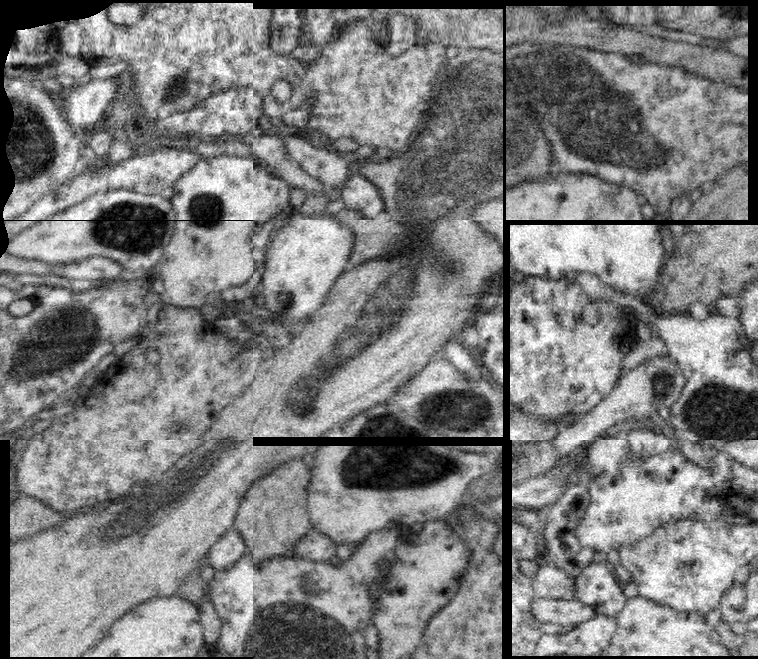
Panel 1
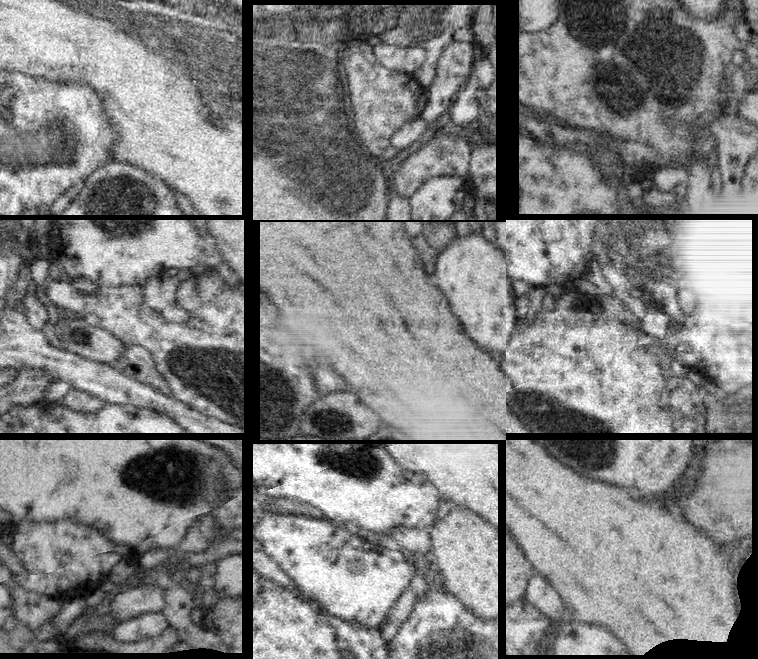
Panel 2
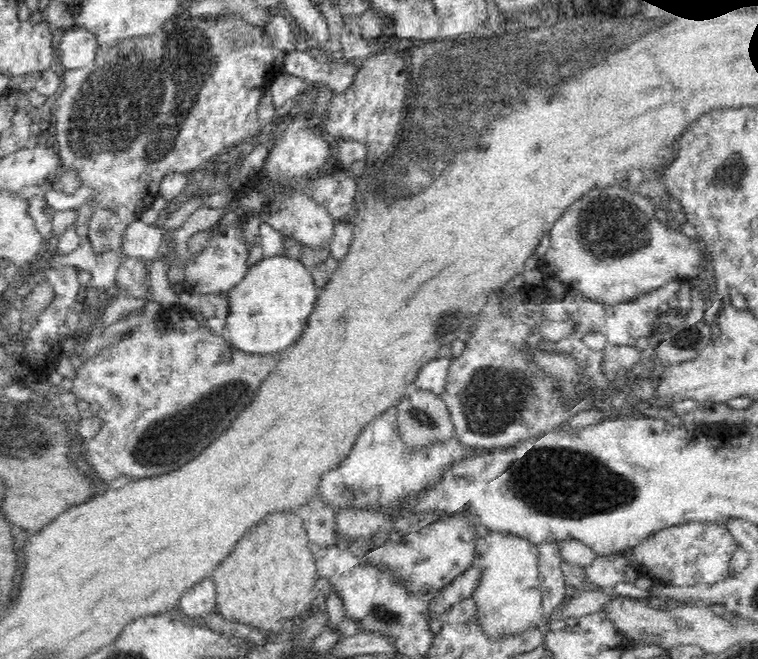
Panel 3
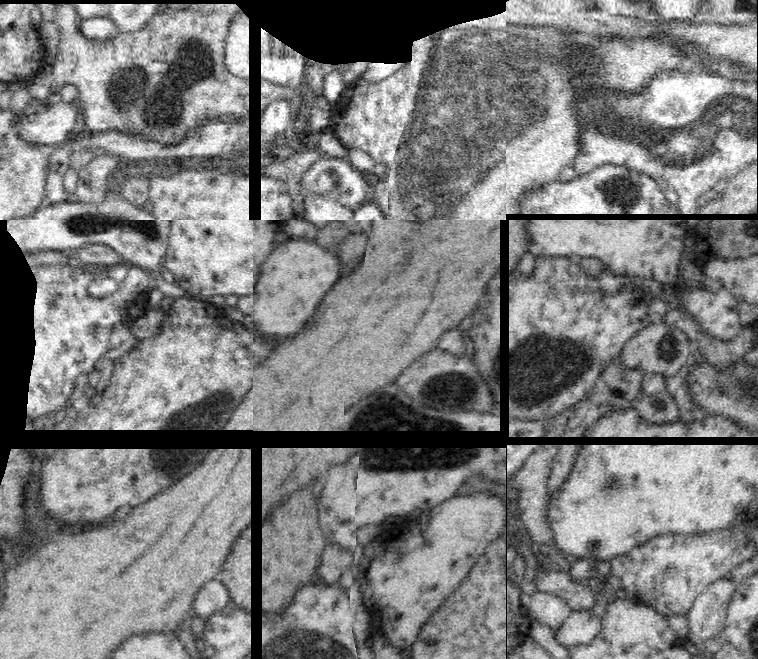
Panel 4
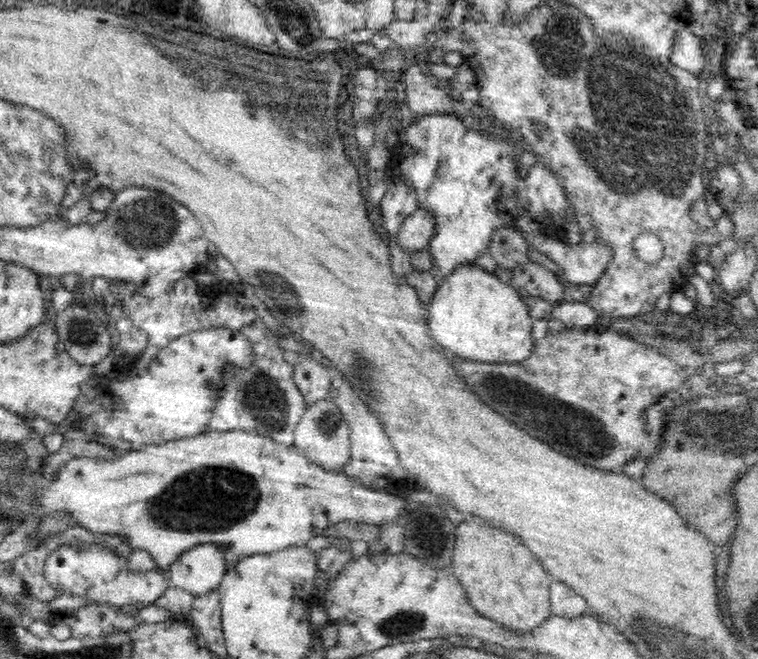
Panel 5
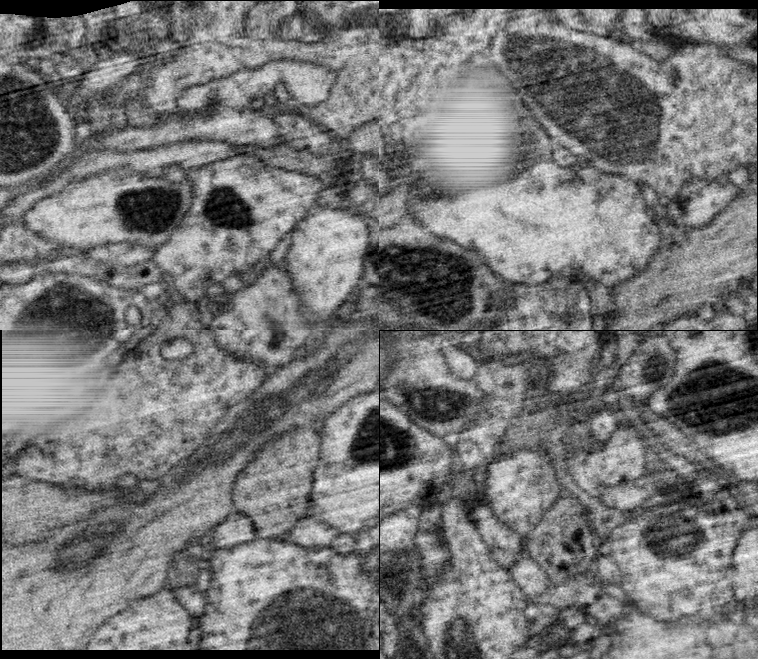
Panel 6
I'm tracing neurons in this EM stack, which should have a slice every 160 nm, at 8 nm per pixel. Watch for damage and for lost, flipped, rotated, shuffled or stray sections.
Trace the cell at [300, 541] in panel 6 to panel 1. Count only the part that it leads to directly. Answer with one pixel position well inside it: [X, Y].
[314, 547]

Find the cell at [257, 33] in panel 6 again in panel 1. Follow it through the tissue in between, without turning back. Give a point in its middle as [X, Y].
[285, 25]

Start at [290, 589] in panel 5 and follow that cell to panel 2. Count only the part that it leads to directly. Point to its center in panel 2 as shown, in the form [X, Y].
[234, 576]

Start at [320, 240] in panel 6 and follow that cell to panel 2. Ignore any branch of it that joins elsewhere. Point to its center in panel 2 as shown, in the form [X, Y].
[493, 310]

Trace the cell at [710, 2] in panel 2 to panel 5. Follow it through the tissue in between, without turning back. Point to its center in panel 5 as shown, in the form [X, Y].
[685, 54]

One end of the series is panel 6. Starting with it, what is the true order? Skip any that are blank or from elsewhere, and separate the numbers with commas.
6, 1, 4, 2, 3, 5

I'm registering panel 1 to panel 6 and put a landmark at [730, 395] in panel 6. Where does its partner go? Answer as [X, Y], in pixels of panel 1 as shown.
[739, 407]

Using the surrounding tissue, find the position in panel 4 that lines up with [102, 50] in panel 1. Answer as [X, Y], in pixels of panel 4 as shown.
[87, 60]

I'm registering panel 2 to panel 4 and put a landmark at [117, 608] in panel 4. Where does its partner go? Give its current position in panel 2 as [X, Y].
[629, 600]

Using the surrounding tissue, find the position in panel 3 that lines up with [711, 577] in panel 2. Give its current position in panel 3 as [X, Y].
[37, 555]

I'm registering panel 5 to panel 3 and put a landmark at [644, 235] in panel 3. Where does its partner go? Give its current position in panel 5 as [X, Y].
[115, 224]

